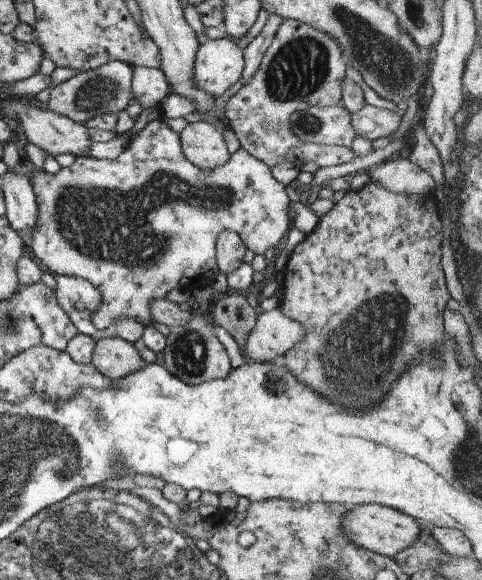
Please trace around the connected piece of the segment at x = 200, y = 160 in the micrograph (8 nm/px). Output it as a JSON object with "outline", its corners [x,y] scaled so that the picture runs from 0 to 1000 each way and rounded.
{"outline":[[[390,212],[369,231],[380,271],[413,291],[459,288],[477,271],[456,226],[442,214]]]}

